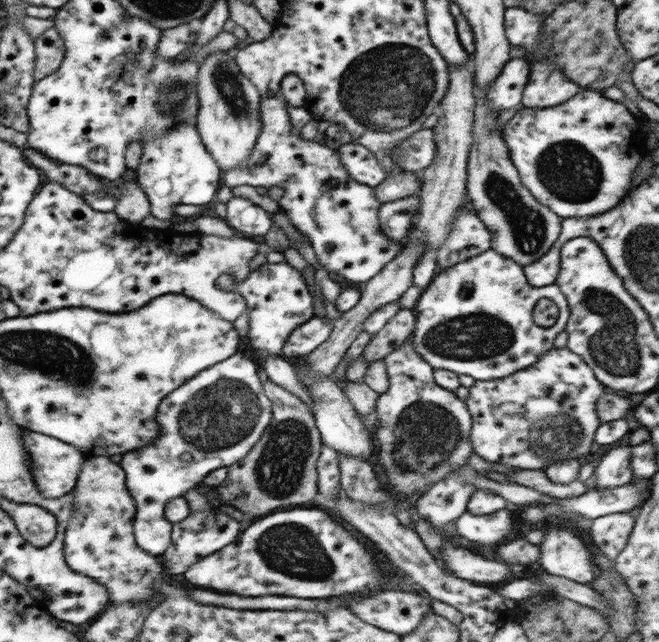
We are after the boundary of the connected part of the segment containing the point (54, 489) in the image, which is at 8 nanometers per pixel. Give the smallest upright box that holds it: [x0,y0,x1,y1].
[22,429,89,498]

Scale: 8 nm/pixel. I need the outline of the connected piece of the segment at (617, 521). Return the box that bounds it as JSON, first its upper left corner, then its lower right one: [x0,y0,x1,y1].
[591,513,635,560]

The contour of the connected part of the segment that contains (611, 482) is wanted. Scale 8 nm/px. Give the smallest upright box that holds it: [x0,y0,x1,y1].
[593,443,633,488]

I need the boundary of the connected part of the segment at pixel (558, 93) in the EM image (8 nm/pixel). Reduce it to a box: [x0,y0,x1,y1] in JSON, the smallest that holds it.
[521,59,582,108]

